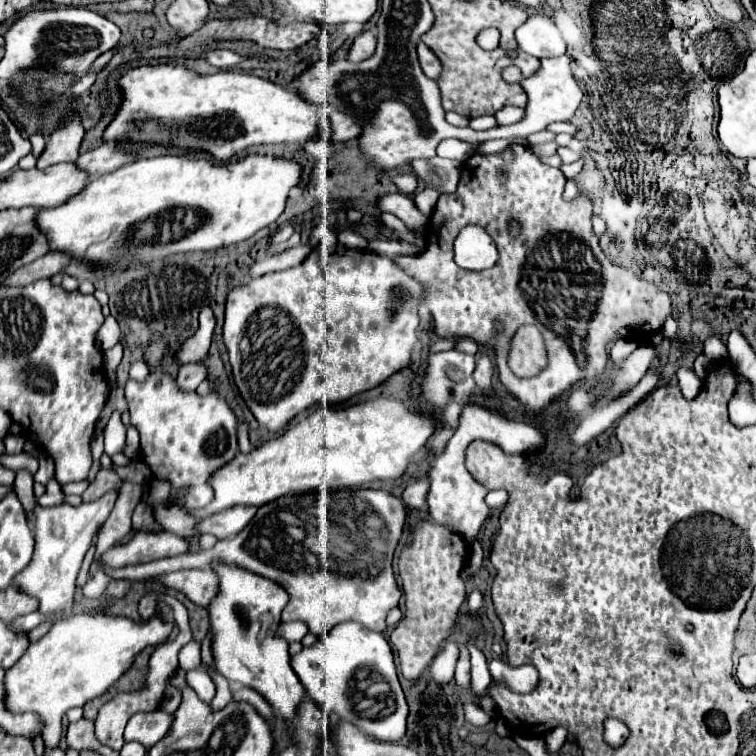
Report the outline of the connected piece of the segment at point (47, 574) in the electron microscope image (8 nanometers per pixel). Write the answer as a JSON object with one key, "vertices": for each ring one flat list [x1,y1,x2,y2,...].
{"vertices":[[108,492,96,502,70,506,70,504,58,504,52,508,40,508,36,506,34,512,34,538,36,538,36,550,32,556,32,562,28,568,24,568,16,576,16,586,24,590,26,594,40,600,40,612,42,614,56,614,56,612,68,612,74,602,76,592,76,576,82,566,82,560,92,546,92,540,98,532,98,528,106,522,108,514,112,512,116,502,116,492]]}

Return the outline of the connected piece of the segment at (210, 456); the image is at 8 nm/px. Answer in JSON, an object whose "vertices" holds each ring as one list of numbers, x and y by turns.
{"vertices":[[168,372,148,374,144,382,128,378,124,386,130,424,140,434,142,462,150,466,154,480,170,482,170,500,178,506,178,494,184,492,182,506,192,512,204,508,214,498,210,488,210,476,228,464,238,454,236,440,236,416,214,392,200,396,196,392,182,392,176,386,176,378]]}

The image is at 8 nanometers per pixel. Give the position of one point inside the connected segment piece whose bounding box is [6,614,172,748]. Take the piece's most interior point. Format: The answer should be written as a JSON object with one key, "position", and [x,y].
{"position":[79,659]}

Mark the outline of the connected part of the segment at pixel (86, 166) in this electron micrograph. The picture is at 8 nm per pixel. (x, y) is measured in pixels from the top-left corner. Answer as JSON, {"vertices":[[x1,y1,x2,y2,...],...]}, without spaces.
{"vertices":[[102,144,100,148,82,154,76,160,76,164,82,170,92,172,94,176,100,176,100,174,106,174,106,172,114,172,114,170,118,170,118,168,122,168,128,162,134,162,134,160,136,160,136,154,126,152,124,148,120,148,116,144]]}

